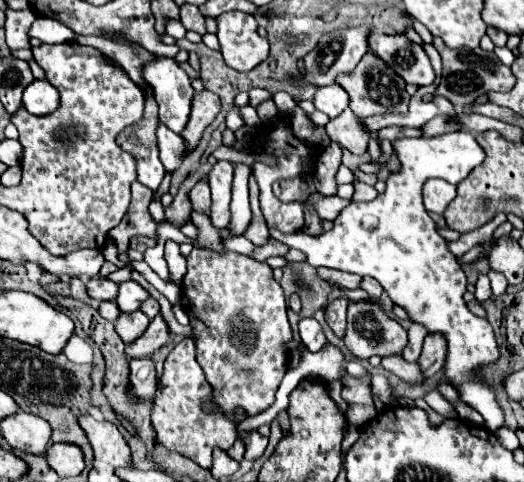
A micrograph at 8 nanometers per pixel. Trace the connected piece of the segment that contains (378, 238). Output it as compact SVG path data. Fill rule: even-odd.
M467 130L441 136L399 138L393 142L393 152L399 158L401 170L389 174L385 192L371 202L351 202L335 220L337 228L333 226L333 230L319 238L305 232L283 234L275 228L271 228L269 234L285 246L301 250L315 268L325 266L375 278L393 304L407 312L411 322L425 326L429 334L439 332L445 336L447 356L443 370L449 384L459 392L459 400L477 410L487 422L487 428L495 432L503 426L503 410L495 400L493 388L477 370L497 362L499 346L491 324L469 312L463 300L467 286L465 274L455 262L455 256L447 250L447 242L437 234L435 222L425 210L422 198L425 180L443 178L451 184L459 184L485 160L485 152Z

